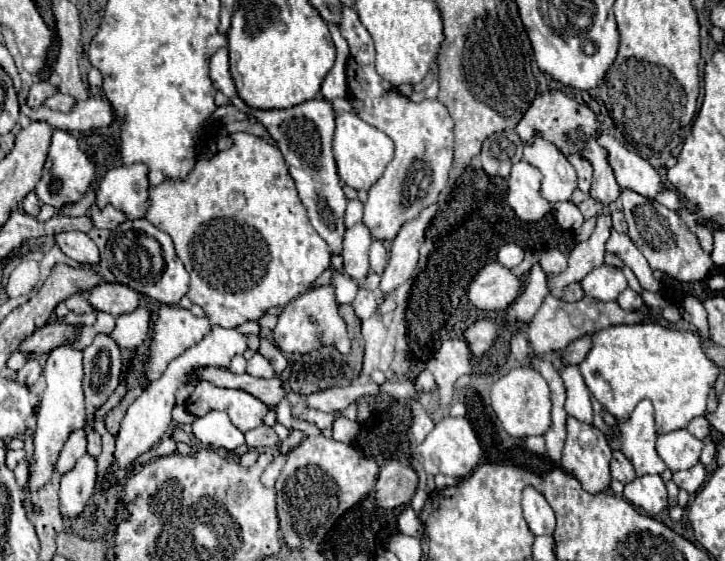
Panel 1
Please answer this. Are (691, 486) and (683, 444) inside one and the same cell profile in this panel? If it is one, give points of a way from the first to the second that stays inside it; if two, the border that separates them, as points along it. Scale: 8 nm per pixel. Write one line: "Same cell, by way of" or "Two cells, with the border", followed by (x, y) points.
Two cells, with the border (672, 472), (691, 469), (691, 467), (694, 467), (695, 465), (697, 465), (697, 463), (700, 462)

